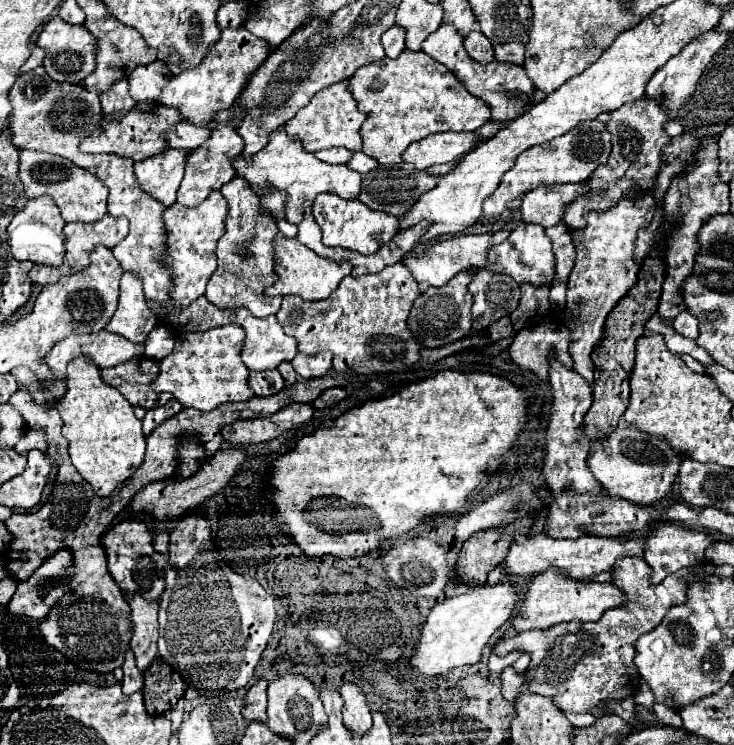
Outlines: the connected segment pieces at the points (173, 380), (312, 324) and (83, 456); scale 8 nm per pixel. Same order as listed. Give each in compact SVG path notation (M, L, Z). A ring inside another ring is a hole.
M240 325L214 327L204 333L176 335L174 351L160 361L160 373L152 381L156 393L172 393L184 407L212 411L222 403L248 401L254 397L248 387L248 369L240 359L244 347L244 329Z
M400 263L376 275L350 275L324 301L302 301L296 295L282 297L276 319L284 333L298 341L300 353L312 357L330 351L334 355L334 371L346 373L352 369L360 375L386 375L408 369L420 359L420 345L406 327L408 313L418 295L418 283L406 265Z
M78 357L68 365L68 391L56 405L68 441L68 455L76 471L92 485L98 497L108 497L118 485L128 481L144 461L146 435L132 405L120 397L118 389L106 385L94 365Z

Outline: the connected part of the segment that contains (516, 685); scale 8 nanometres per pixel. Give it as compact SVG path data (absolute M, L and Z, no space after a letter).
M512 667L504 669L504 673L502 673L502 695L514 703L520 695L520 687L522 687L522 679L514 673L514 669Z

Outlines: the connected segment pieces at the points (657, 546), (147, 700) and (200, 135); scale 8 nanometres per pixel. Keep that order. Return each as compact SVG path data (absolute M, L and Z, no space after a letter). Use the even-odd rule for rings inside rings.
M664 523L652 529L652 533L648 535L646 543L644 543L644 559L650 565L652 573L650 573L650 581L662 583L664 577L676 573L682 567L692 567L692 565L700 565L704 561L704 551L708 549L708 545L714 543L714 537L706 531L696 531L696 529L686 529L682 525L676 523Z
M156 659L144 675L144 705L150 715L164 715L178 699L184 697L188 685L162 659Z
M178 123L164 133L166 147L170 149L194 149L200 147L210 137L210 129L196 129L188 123Z

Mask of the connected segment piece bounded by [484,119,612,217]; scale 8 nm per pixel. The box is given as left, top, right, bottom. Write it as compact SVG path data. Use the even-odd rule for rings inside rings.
M598 119L582 121L576 125L576 129L570 129L568 133L546 141L542 145L534 145L528 151L520 153L516 157L516 163L510 171L504 173L500 187L484 201L484 213L486 215L502 215L506 209L506 203L514 197L522 195L524 191L532 191L542 185L554 185L554 183L582 183L588 181L590 175L596 171L598 165L606 163L610 155L610 133L606 131L606 125Z

